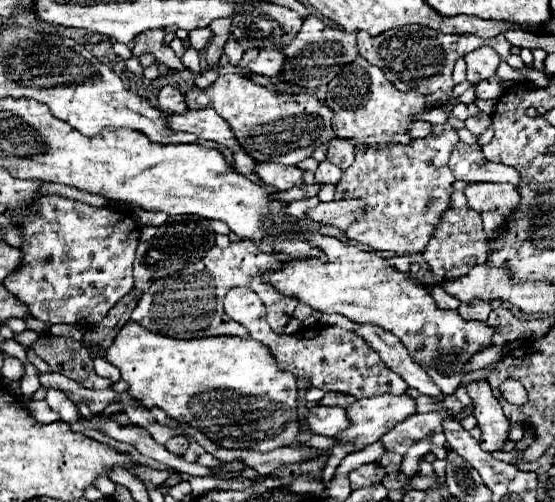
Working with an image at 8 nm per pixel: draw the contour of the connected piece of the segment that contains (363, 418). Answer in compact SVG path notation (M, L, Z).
M401 394L401 396L375 396L375 398L365 398L365 400L357 400L355 404L351 404L347 408L347 416L351 420L351 426L345 430L345 432L339 432L337 438L341 440L339 446L335 446L327 458L327 466L323 468L323 484L329 484L339 462L349 454L349 452L355 452L355 450L361 450L373 442L377 442L385 432L389 432L397 422L409 418L417 414L417 404L415 404L415 398L407 396L407 394Z

